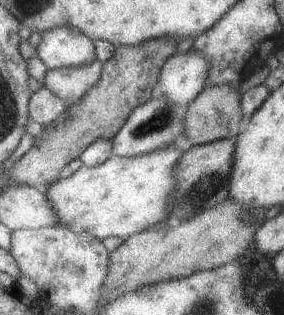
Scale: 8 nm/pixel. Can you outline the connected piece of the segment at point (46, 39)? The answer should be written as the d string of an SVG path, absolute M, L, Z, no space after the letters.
M58 26L54 29L37 32L41 35L40 45L37 48L38 57L47 64L49 70L92 64L98 59L97 47L93 39L76 27Z

